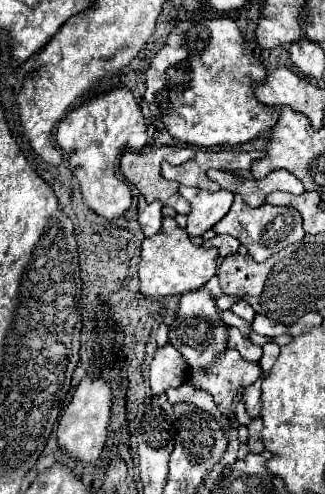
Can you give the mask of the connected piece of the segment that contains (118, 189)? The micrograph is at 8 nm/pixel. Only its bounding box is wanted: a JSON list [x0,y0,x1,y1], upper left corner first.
[55,86,147,220]

